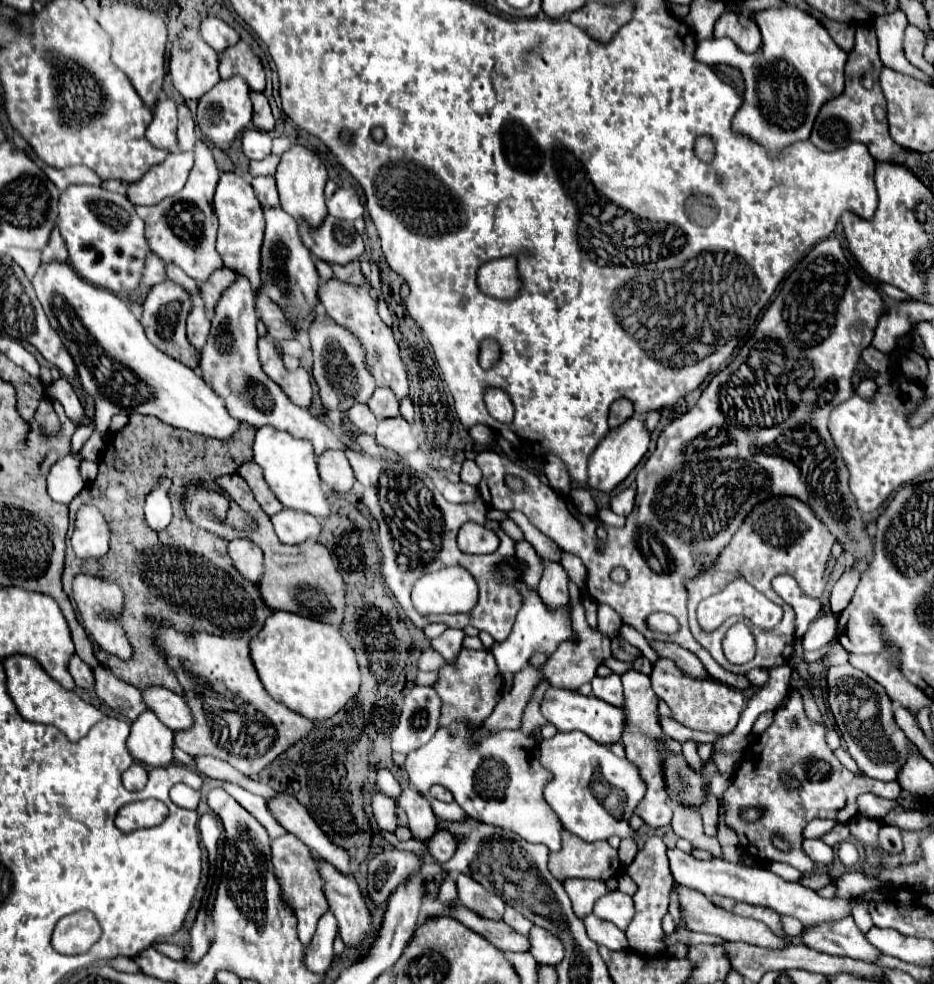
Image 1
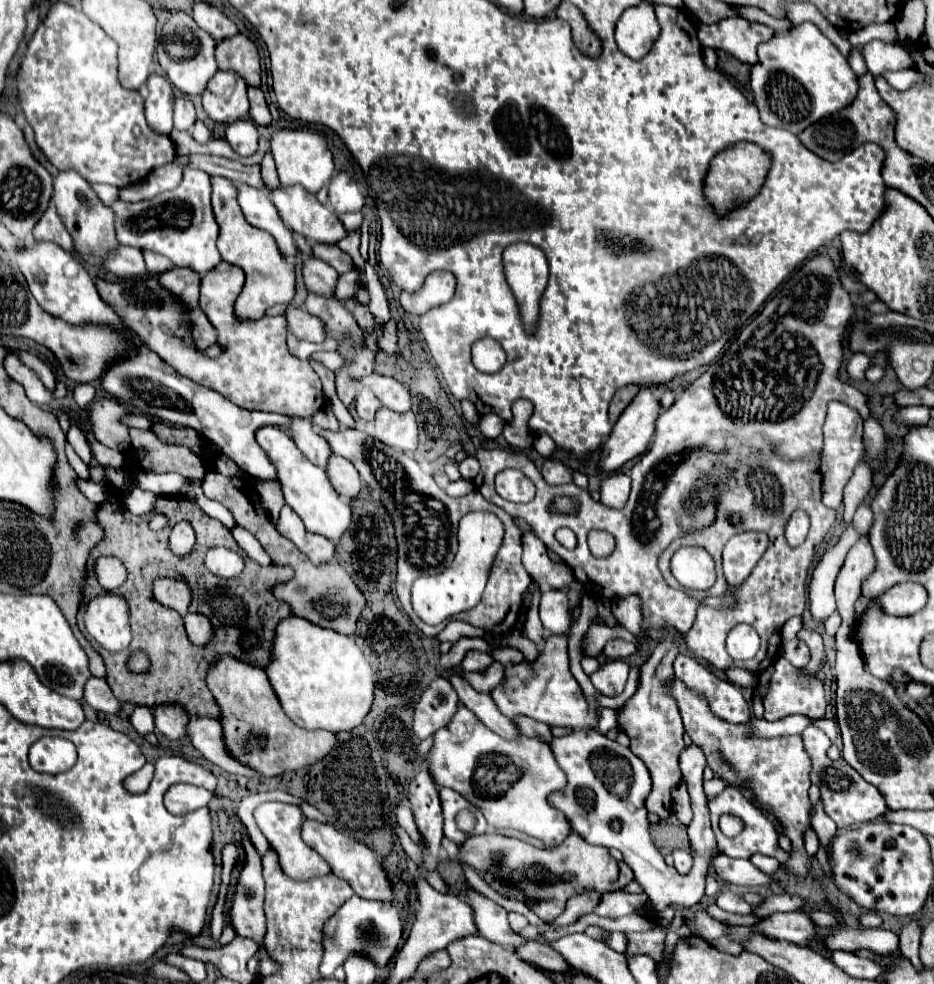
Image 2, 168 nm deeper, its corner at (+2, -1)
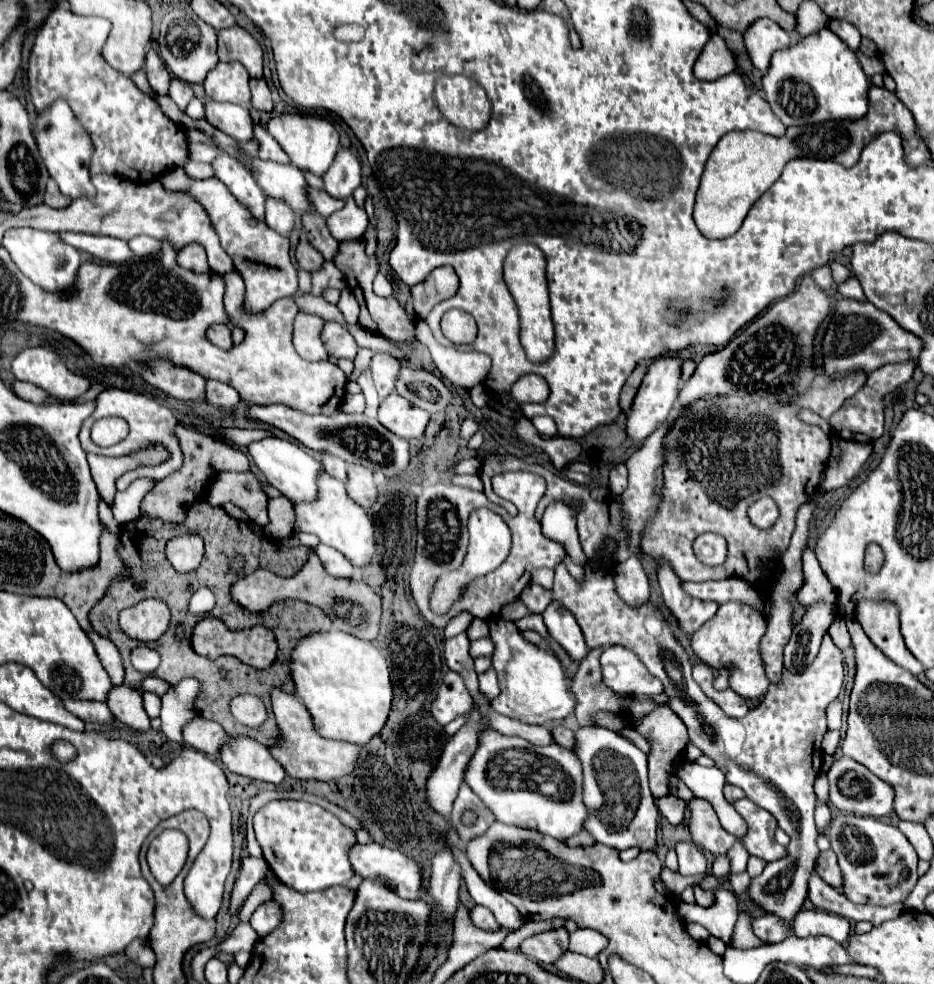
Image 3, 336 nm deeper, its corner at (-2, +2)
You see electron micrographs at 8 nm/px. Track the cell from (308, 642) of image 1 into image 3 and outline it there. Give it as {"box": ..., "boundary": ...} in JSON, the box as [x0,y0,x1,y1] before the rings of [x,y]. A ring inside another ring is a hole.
{"box":[289,630,393,744],"boundary":[[[339,630],[313,632],[293,648],[289,672],[295,684],[295,696],[301,698],[309,710],[319,736],[367,744],[383,728],[393,698],[393,686],[387,660],[373,642],[359,640]]]}

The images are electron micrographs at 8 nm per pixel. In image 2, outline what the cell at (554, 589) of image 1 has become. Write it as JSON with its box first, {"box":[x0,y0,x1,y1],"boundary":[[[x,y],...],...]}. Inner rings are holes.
{"box":[539,589,573,635],"boundary":[[[543,589],[539,615],[543,627],[551,635],[569,635],[573,627],[573,617],[569,613],[569,599],[565,591],[557,589]]]}

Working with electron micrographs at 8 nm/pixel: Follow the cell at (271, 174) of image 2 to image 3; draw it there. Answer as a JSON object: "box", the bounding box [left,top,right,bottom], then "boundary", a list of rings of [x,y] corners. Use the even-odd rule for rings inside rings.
{"box":[255,124,289,164],"boundary":[[[255,124],[255,138],[259,140],[259,158],[261,160],[273,160],[279,164],[289,164],[289,156],[281,150],[281,146],[273,140],[273,136]]]}

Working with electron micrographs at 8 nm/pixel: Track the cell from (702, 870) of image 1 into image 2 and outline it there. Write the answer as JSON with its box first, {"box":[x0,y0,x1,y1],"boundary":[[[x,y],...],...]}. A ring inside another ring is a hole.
{"box":[673,851,693,873],"boundary":[[[673,851],[673,859],[675,859],[675,869],[679,873],[689,873],[691,865],[693,865],[693,857],[687,851]]]}

